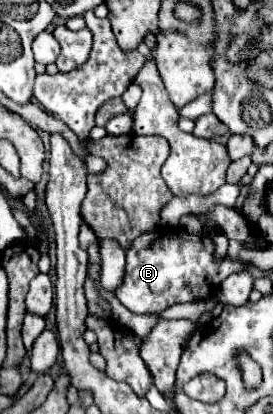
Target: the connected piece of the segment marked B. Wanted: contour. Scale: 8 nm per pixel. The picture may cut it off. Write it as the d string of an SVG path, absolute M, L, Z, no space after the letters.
M155 230L155 232L145 232L141 234L133 246L127 250L127 276L123 286L117 290L119 302L129 308L135 314L145 314L145 312L163 312L165 308L177 304L177 302L197 302L197 300L207 300L215 294L223 278L233 274L235 270L241 270L245 264L233 262L225 258L223 262L215 262L213 258L213 242L207 236L197 236L189 234L185 230Z

